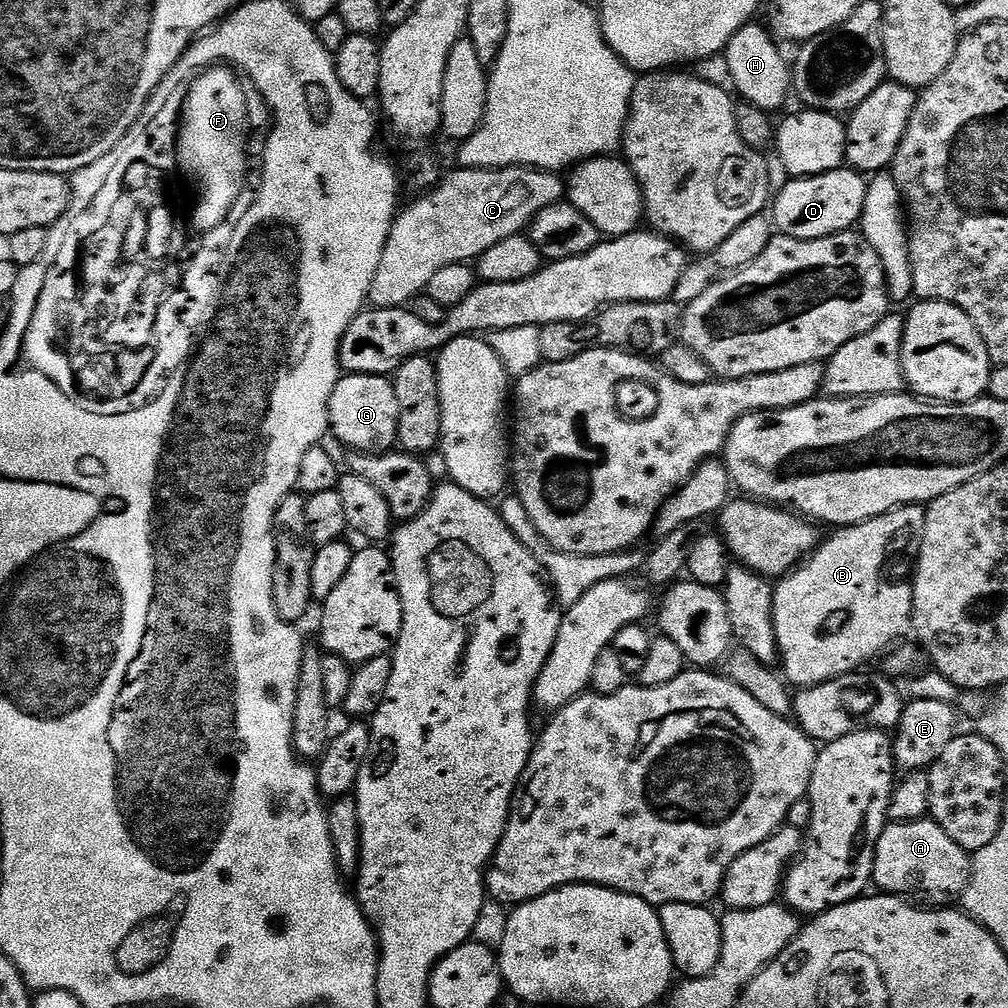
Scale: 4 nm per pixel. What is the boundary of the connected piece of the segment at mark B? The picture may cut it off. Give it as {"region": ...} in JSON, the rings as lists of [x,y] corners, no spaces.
{"region":[[[905,504],[861,524],[849,524],[846,528],[833,531],[833,536],[825,544],[823,541],[815,552],[775,585],[772,625],[778,660],[781,665],[784,663],[782,675],[789,685],[797,689],[812,688],[823,680],[835,680],[837,676],[855,673],[879,652],[886,651],[904,631],[909,631],[912,586],[906,577],[920,554],[924,513],[925,509],[919,504]]]}

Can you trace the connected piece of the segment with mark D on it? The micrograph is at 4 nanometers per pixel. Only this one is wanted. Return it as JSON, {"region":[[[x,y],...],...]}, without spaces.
{"region":[[[847,166],[821,176],[792,178],[788,185],[775,195],[770,206],[770,212],[772,208],[772,220],[776,223],[775,231],[779,235],[798,238],[799,240],[817,240],[818,238],[833,236],[839,232],[853,231],[859,225],[860,215],[866,206],[868,185],[869,181],[861,173]]]}

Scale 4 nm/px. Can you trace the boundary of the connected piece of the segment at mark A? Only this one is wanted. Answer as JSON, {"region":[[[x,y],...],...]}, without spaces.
{"region":[[[931,818],[906,822],[905,824],[889,823],[884,833],[876,843],[874,854],[874,870],[872,880],[879,891],[884,894],[899,894],[901,897],[911,897],[911,892],[921,892],[924,896],[956,896],[959,897],[968,884],[968,877],[972,875],[972,861],[969,853],[964,851],[942,826],[938,826]]]}

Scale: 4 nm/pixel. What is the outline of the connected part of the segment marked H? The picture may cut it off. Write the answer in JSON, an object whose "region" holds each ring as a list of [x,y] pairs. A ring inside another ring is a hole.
{"region":[[[749,26],[741,28],[740,33],[728,43],[723,53],[730,66],[731,87],[736,88],[735,95],[743,103],[752,104],[758,110],[775,114],[788,100],[788,92],[793,91],[794,76],[790,71],[790,64],[780,57],[781,45],[774,39],[767,27],[755,28]]]}

